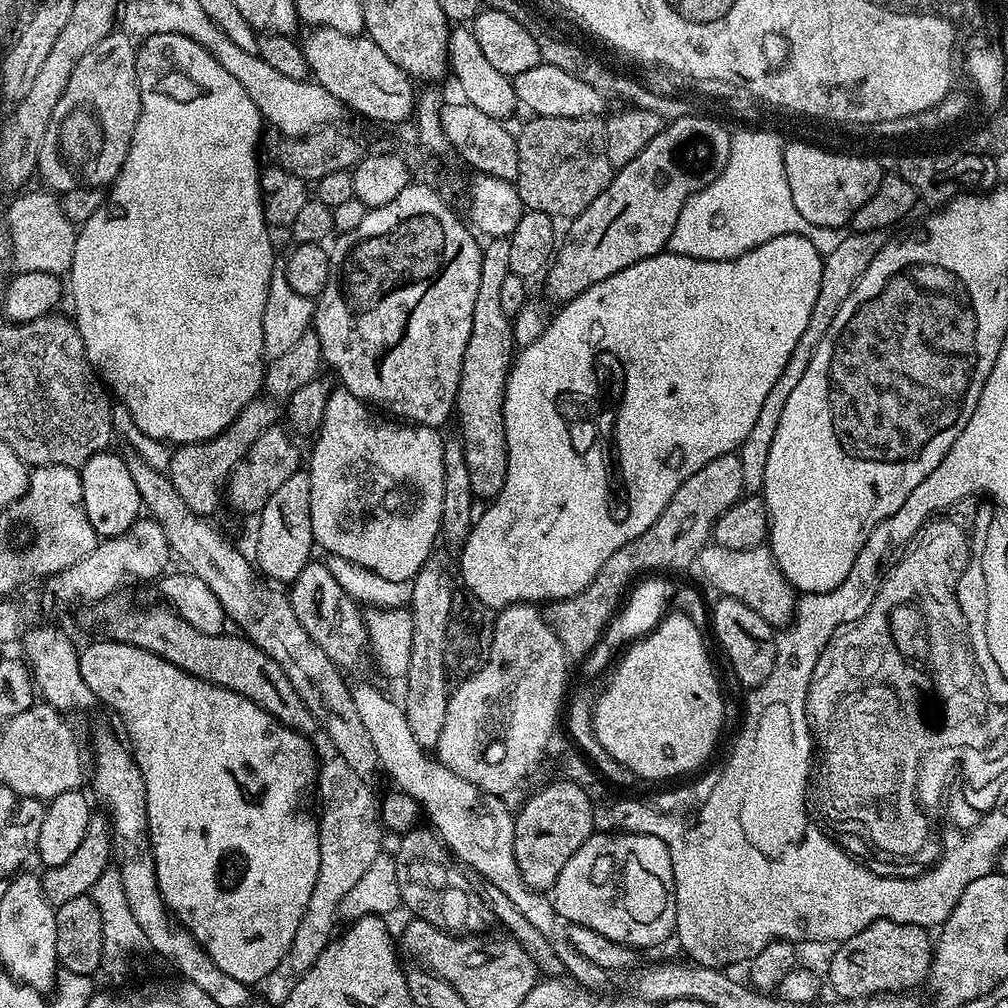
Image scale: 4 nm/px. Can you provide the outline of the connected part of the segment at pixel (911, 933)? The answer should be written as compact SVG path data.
M879 920L843 941L828 964L826 980L832 983L837 997L842 1000L861 1000L867 996L880 996L883 992L911 993L912 988L923 985L932 970L934 940L929 929L913 924Z

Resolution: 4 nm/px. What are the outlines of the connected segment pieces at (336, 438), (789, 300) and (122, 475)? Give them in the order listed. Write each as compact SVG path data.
M333 387L320 431L313 441L312 457L306 460L313 541L319 547L321 544L328 556L349 559L394 582L415 578L420 567L433 555L435 548L432 547L438 544L440 536L445 442L440 434L425 424L397 422L363 404L344 387Z
M798 234L770 238L770 242L762 242L762 246L733 260L699 260L665 250L657 256L634 262L634 266L626 266L626 270L618 270L618 274L567 301L561 307L564 309L545 323L540 337L515 353L512 367L508 369L508 381L504 387L508 447L506 482L495 500L485 507L488 509L475 517L469 536L458 552L460 576L465 586L476 595L473 597L490 609L499 610L509 608L511 604L540 600L555 602L578 594L590 586L594 574L602 570L602 562L606 562L614 550L622 550L626 542L634 542L638 534L646 534L646 530L658 522L658 514L666 510L670 498L674 498L674 490L678 490L690 474L698 474L698 470L702 470L706 462L714 462L714 458L736 452L746 434L750 434L758 410L762 410L762 401L766 394L770 394L774 382L778 382L778 374L782 374L786 362L790 362L794 346L798 346L798 340L806 331L810 312L818 299L818 286L822 286L823 265L824 257L814 250L806 237Z
M105 450L94 454L94 458L86 461L78 471L86 518L90 520L90 526L94 526L97 537L122 536L125 532L130 532L133 524L141 519L142 505L138 486L134 486L134 478L130 478L124 456L115 456L112 450Z

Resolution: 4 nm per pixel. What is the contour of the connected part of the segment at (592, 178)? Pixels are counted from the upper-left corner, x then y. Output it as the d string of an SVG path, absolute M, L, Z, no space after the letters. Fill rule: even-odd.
M532 116L524 124L524 129L516 136L518 146L518 178L514 181L520 201L530 212L541 212L553 218L571 218L582 214L606 186L610 186L614 169L610 158L606 158L606 138L604 120L594 116L582 118L550 118Z

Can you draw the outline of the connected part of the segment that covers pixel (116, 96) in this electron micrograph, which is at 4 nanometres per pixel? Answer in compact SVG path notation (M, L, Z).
M114 30L70 74L58 106L54 106L44 141L40 147L39 179L44 179L53 193L63 194L75 188L104 188L111 185L126 162L134 126L138 126L140 117L140 91L136 85L136 53L138 44L123 30Z

